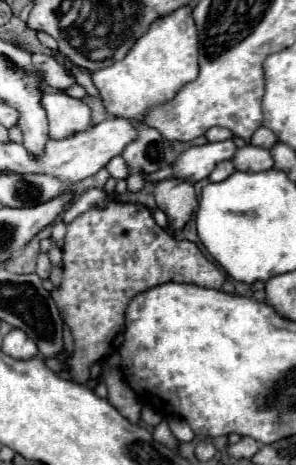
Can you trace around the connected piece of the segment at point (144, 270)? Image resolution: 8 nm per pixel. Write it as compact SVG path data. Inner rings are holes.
M110 202L104 208L90 208L82 216L78 216L72 224L66 226L66 240L64 240L64 268L62 268L62 284L60 288L54 288L52 298L60 308L60 314L64 322L70 326L76 350L68 358L68 372L72 374L74 382L86 384L90 378L90 366L114 352L114 342L124 332L124 312L128 302L140 294L146 292L158 284L166 282L186 282L196 284L202 288L216 288L220 290L224 284L224 274L218 270L218 266L208 260L194 242L178 240L164 228L160 228L154 222L154 216L148 208L138 208L136 204L124 204L124 202Z

